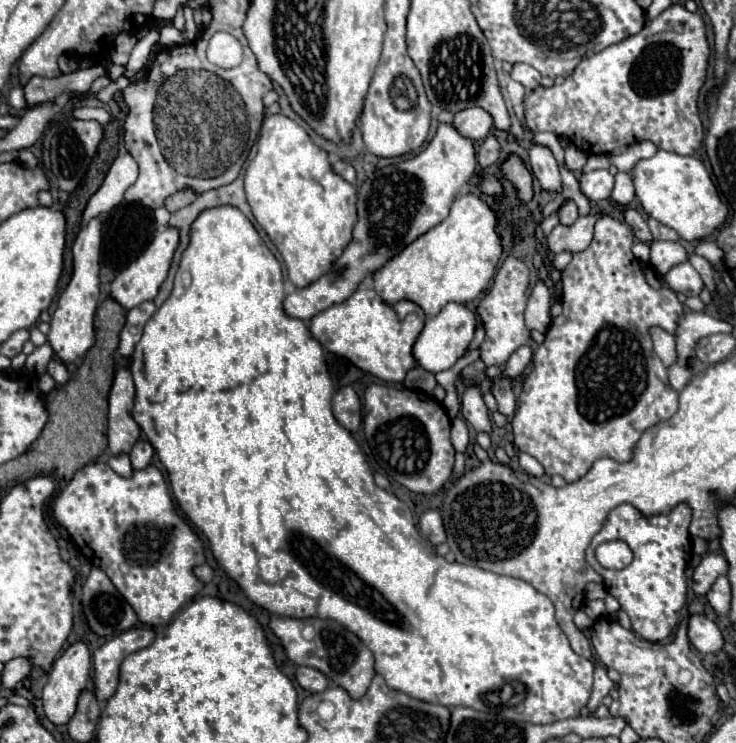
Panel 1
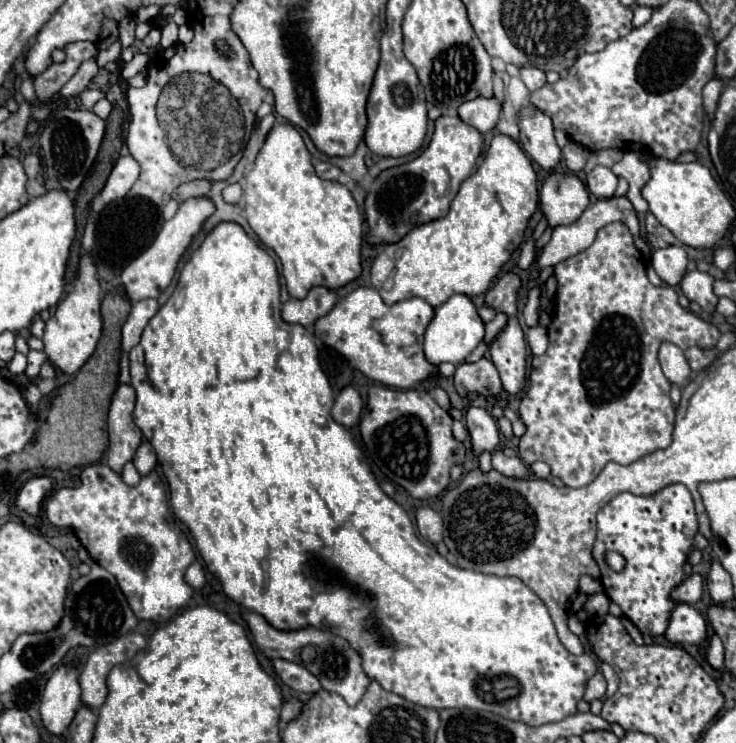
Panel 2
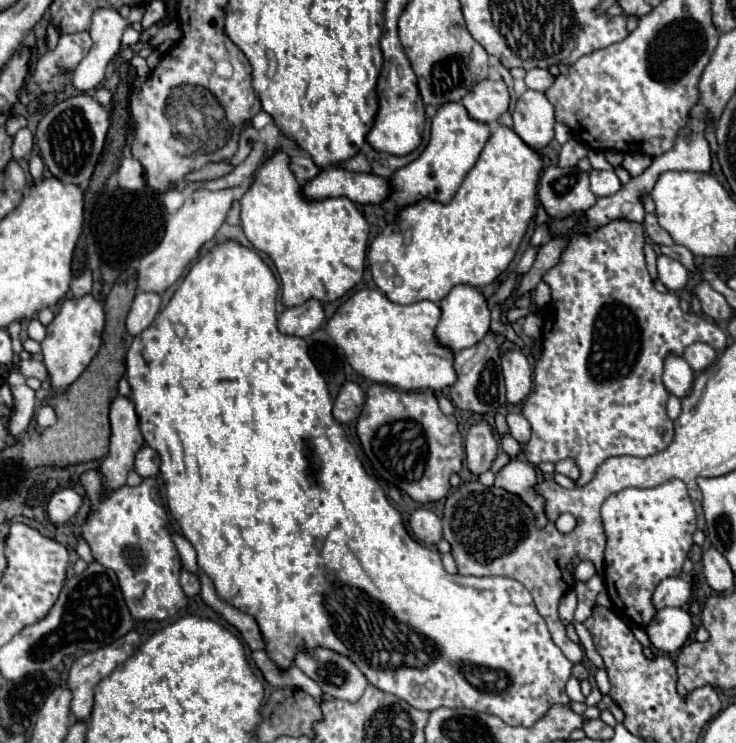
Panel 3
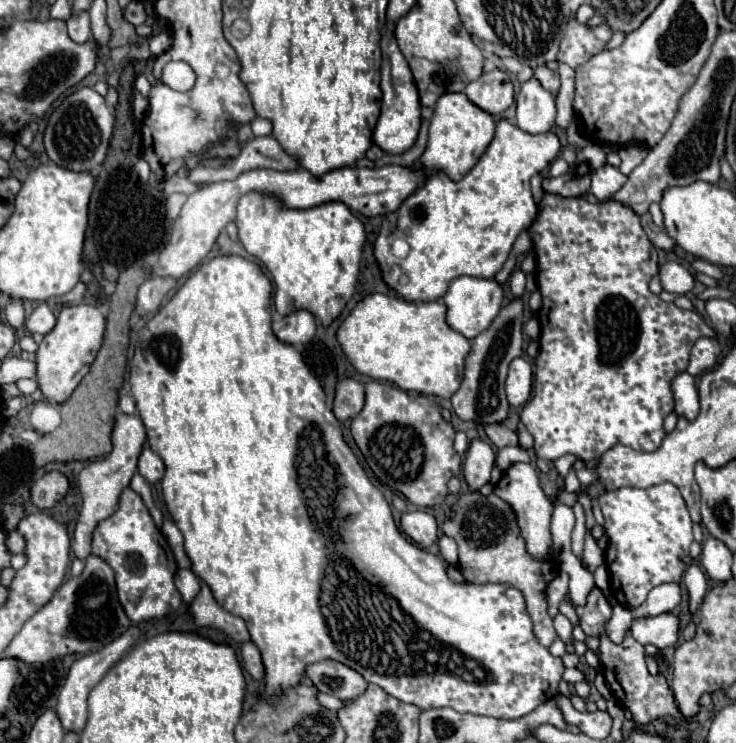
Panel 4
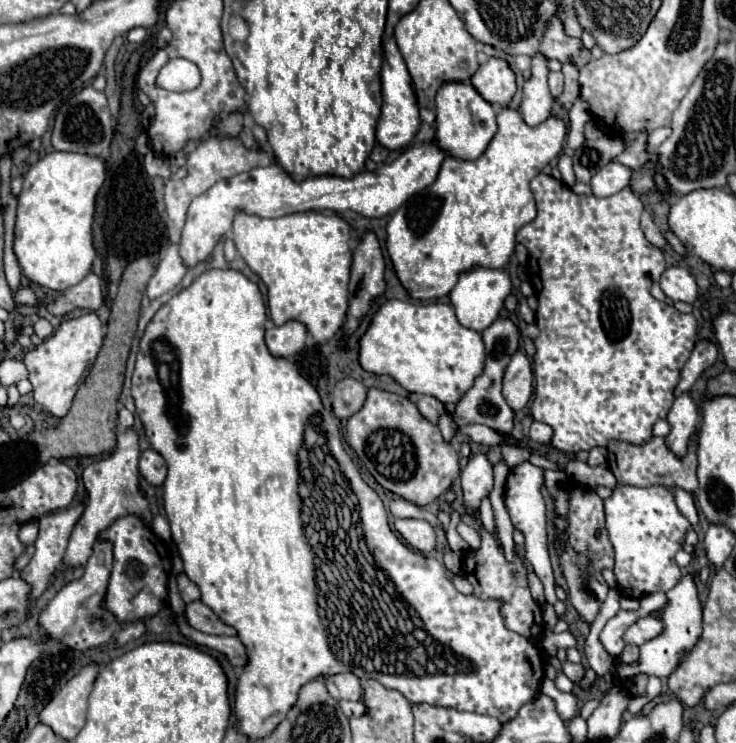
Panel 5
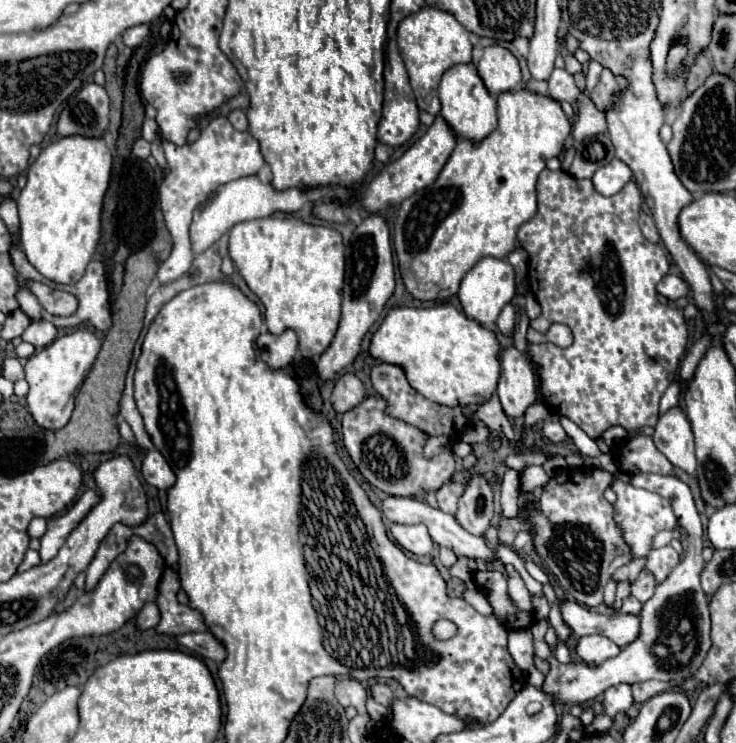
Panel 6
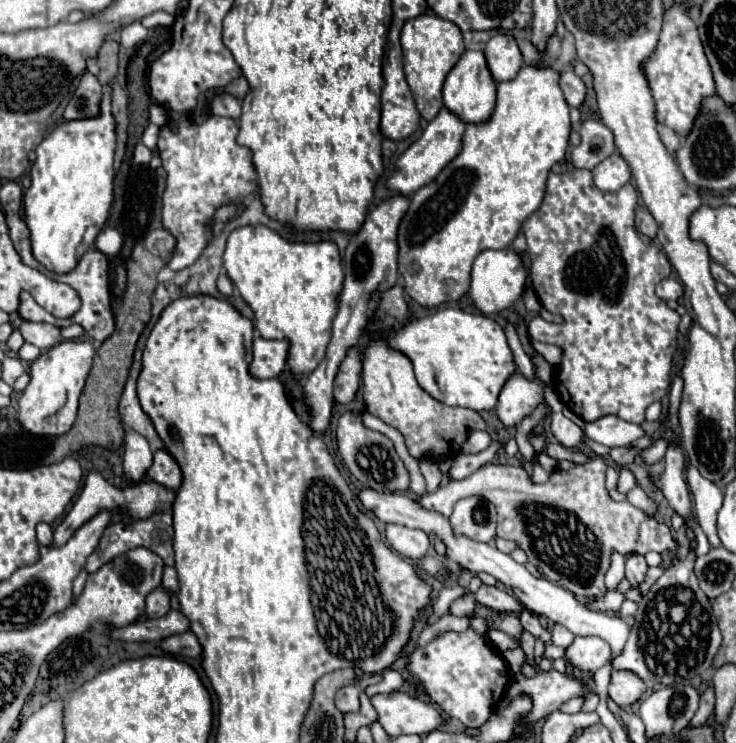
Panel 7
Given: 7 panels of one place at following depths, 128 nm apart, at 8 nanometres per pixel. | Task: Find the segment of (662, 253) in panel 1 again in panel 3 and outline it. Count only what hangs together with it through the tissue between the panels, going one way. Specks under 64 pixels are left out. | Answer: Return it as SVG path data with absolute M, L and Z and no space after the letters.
M658 256L658 278L670 292L678 292L686 286L688 272L678 260L672 260L668 256Z

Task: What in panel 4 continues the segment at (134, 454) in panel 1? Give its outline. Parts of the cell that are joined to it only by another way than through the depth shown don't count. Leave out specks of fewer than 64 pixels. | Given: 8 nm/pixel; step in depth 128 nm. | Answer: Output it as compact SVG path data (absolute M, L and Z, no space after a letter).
M144 448L138 460L138 474L148 482L158 482L164 476L164 462L150 448Z

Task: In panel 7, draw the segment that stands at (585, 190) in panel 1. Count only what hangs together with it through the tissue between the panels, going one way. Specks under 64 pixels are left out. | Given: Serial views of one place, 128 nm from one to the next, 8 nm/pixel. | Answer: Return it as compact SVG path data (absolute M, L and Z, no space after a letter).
M618 152L600 162L592 170L592 174L594 174L594 184L604 192L616 192L630 180L630 168Z

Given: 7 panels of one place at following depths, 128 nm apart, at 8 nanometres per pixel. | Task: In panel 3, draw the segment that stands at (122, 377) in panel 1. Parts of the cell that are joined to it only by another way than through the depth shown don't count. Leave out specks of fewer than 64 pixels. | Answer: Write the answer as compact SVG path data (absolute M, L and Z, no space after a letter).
M118 396L112 402L110 424L110 452L106 458L102 458L98 472L102 474L106 490L114 492L126 484L126 476L134 468L134 456L144 446L144 438L138 428L138 416L130 398Z

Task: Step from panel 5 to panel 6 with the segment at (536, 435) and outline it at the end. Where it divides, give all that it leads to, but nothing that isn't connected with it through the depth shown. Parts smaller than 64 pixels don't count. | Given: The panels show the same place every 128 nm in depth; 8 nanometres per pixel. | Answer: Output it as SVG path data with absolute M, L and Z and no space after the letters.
M544 422L542 432L544 432L544 436L546 436L548 440L552 440L552 442L556 442L556 444L568 440L568 434L566 434L566 430L562 428L560 422Z

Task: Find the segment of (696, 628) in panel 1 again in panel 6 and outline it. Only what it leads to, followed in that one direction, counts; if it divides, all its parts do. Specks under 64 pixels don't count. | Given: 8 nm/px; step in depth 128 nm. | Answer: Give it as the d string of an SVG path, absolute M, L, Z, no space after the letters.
M556 600L560 614L564 622L572 628L576 636L588 636L588 634L600 634L610 638L614 644L624 648L632 640L636 640L640 632L640 620L638 616L622 614L622 612L596 612L590 610L578 602L570 600Z

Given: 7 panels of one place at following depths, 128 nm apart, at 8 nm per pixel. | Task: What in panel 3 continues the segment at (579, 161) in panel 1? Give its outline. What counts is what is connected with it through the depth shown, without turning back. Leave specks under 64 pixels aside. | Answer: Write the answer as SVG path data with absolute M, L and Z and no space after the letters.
M570 138L562 146L562 152L560 152L560 158L558 158L558 166L560 168L572 168L572 166L576 166L576 162L580 158L586 158L586 154L588 154L588 146L586 144L580 144L574 138Z

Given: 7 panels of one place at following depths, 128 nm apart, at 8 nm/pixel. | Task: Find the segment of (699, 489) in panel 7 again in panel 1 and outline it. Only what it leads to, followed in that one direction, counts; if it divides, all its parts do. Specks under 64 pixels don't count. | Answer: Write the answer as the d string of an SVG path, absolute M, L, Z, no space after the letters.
M652 328L652 340L654 340L654 352L658 354L658 358L662 360L662 364L666 368L670 368L676 360L678 360L678 352L676 352L676 338L668 332L664 332L662 328Z

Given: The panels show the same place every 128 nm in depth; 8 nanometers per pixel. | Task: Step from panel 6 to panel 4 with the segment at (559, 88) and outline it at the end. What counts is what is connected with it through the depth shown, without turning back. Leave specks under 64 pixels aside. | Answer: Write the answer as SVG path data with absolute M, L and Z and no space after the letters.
M540 66L540 68L534 70L534 76L540 80L540 84L542 84L548 92L552 92L552 94L558 92L558 88L560 88L560 76L558 76L558 72L552 72L550 68Z

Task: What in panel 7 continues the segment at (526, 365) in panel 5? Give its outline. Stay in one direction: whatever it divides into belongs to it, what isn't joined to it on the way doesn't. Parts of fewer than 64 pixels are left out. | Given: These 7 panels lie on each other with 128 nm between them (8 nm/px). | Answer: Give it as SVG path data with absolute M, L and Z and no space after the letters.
M516 372L500 392L496 414L504 426L518 426L542 402L544 388L538 382L528 382L520 372Z

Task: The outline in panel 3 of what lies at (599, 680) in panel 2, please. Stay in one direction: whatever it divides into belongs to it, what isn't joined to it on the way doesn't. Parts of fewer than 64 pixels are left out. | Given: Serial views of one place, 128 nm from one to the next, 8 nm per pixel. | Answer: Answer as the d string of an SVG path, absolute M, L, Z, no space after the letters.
M571 677L565 686L565 692L571 701L584 702L585 696L581 691L580 681Z

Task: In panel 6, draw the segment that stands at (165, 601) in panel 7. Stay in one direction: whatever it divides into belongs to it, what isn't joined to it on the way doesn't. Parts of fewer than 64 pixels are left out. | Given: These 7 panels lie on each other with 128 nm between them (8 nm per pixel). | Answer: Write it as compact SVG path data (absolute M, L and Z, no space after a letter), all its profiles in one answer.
M148 602L136 616L136 626L138 630L148 630L154 628L160 622L160 610L156 606L156 602Z

